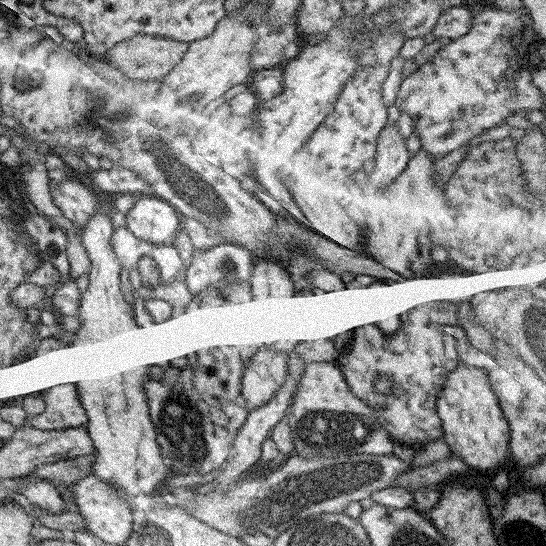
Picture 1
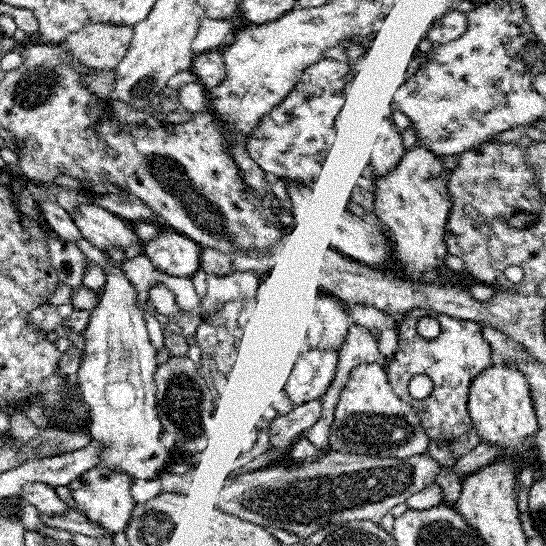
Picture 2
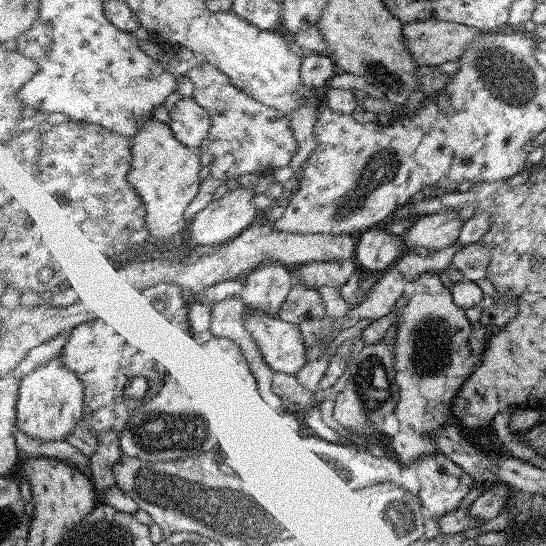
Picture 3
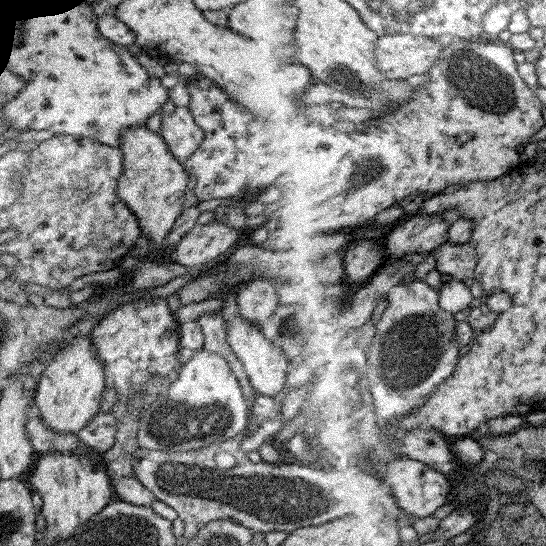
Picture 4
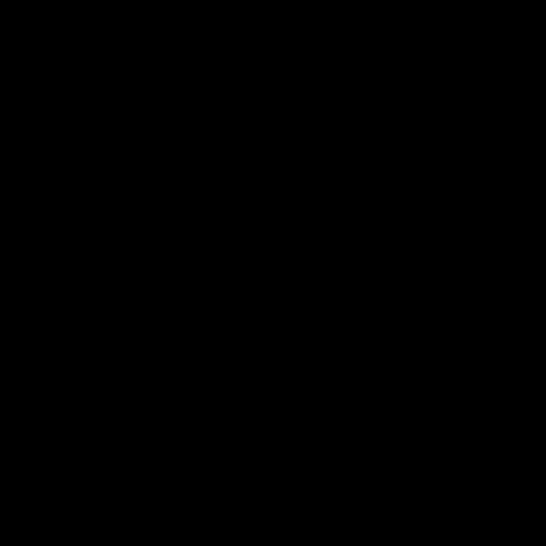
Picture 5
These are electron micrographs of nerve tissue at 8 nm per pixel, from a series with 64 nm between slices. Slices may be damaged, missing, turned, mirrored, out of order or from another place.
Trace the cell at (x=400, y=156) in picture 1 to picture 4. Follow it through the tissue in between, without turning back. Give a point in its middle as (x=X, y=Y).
(x=183, y=133)

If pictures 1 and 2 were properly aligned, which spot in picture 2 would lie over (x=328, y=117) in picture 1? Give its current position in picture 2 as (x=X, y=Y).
(x=284, y=103)

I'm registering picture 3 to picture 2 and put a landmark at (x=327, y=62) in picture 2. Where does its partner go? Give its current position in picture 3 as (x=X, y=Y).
(x=204, y=66)

